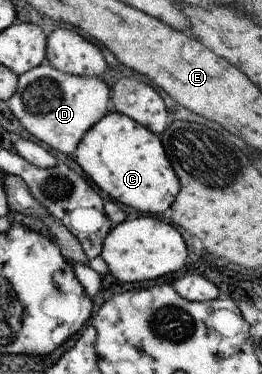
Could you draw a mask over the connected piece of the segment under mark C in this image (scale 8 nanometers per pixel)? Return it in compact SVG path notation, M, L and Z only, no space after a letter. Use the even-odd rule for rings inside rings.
M117 111L108 113L97 122L78 143L73 158L77 162L77 169L102 192L106 192L112 201L122 202L142 214L162 214L171 208L176 195L180 192L179 178L164 152L164 146L159 135L154 134L145 126L139 125L126 115Z

